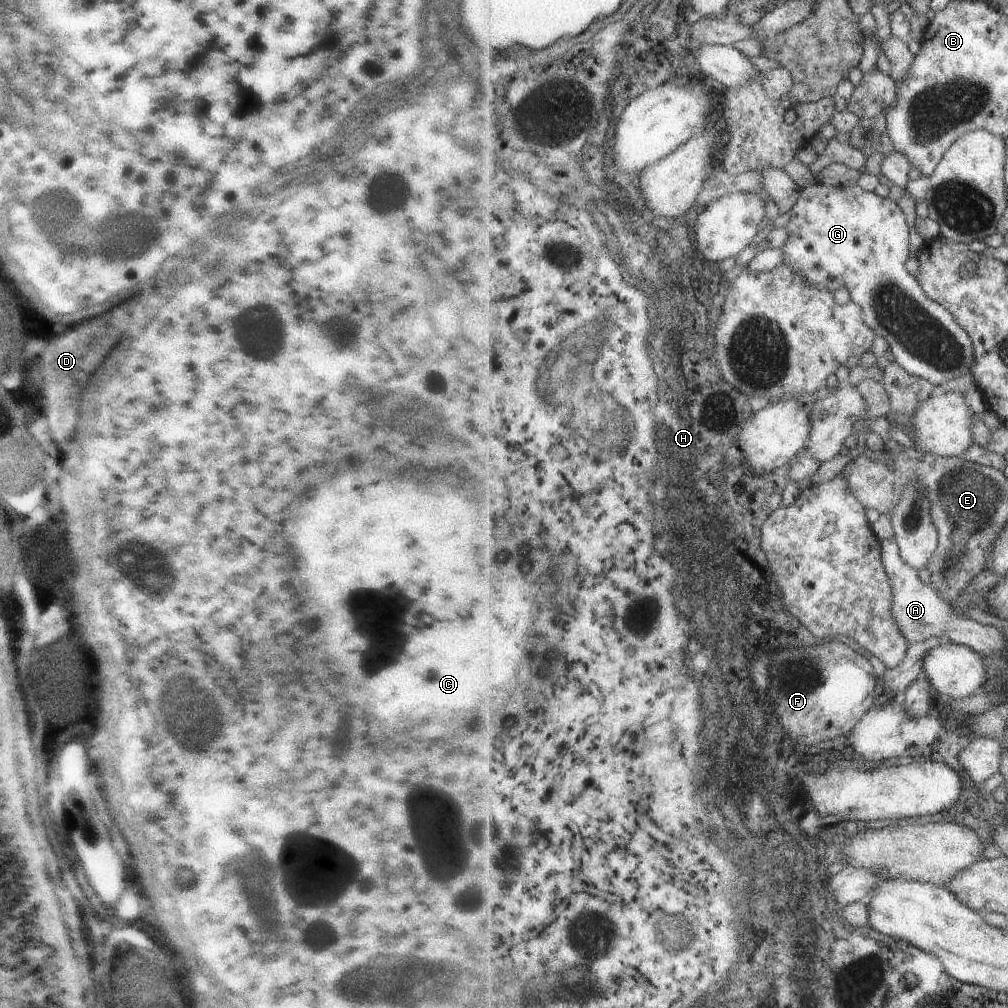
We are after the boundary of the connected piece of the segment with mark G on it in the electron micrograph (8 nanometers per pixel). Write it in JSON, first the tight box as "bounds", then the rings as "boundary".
{"bounds":[781,183,975,385],"boundary":[[[805,183],[803,190],[800,192],[799,200],[795,206],[788,212],[791,215],[791,220],[784,226],[788,233],[787,242],[781,247],[784,252],[784,263],[793,267],[793,270],[800,274],[801,278],[808,283],[810,287],[818,289],[827,289],[828,291],[837,292],[841,286],[845,286],[850,294],[850,300],[858,305],[861,305],[864,321],[867,326],[870,326],[878,336],[882,336],[890,344],[889,357],[891,360],[897,361],[909,374],[915,375],[929,380],[934,385],[943,384],[947,380],[957,379],[967,373],[971,373],[973,363],[975,362],[974,348],[972,338],[968,331],[964,329],[956,321],[956,318],[940,303],[925,294],[918,278],[909,272],[906,266],[909,258],[909,236],[911,236],[911,223],[909,222],[904,210],[891,198],[883,197],[875,194],[874,191],[865,191],[858,185],[850,187],[840,187],[837,185],[828,185],[825,183]]]}

